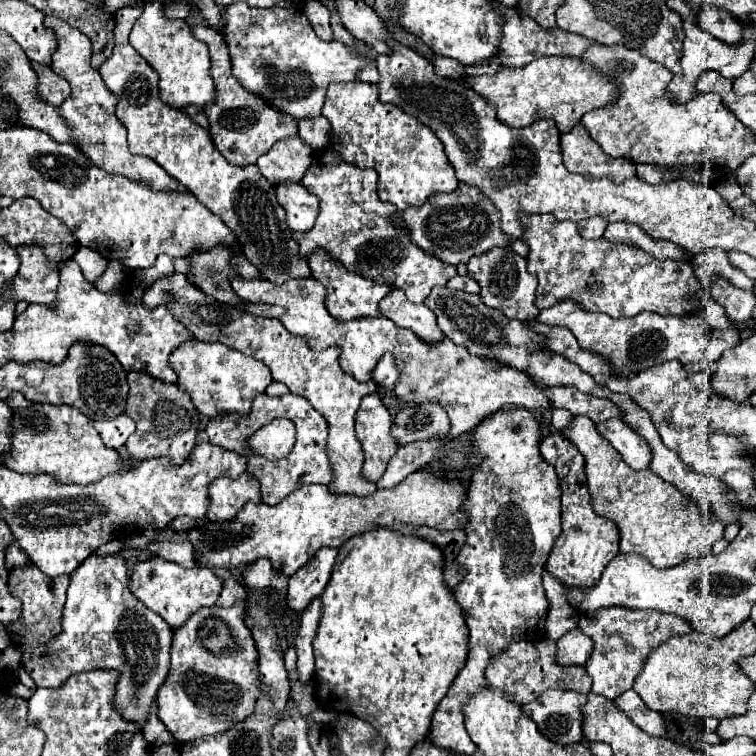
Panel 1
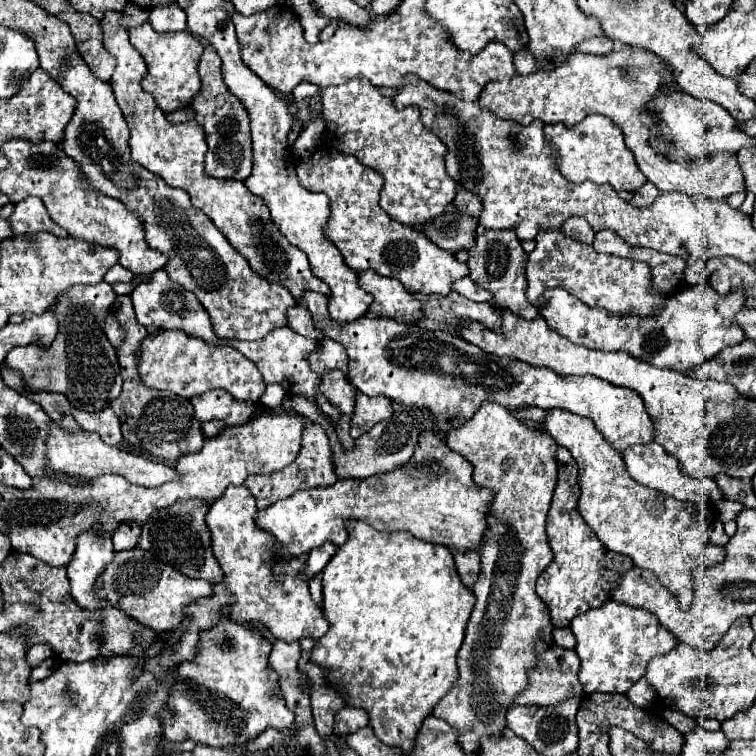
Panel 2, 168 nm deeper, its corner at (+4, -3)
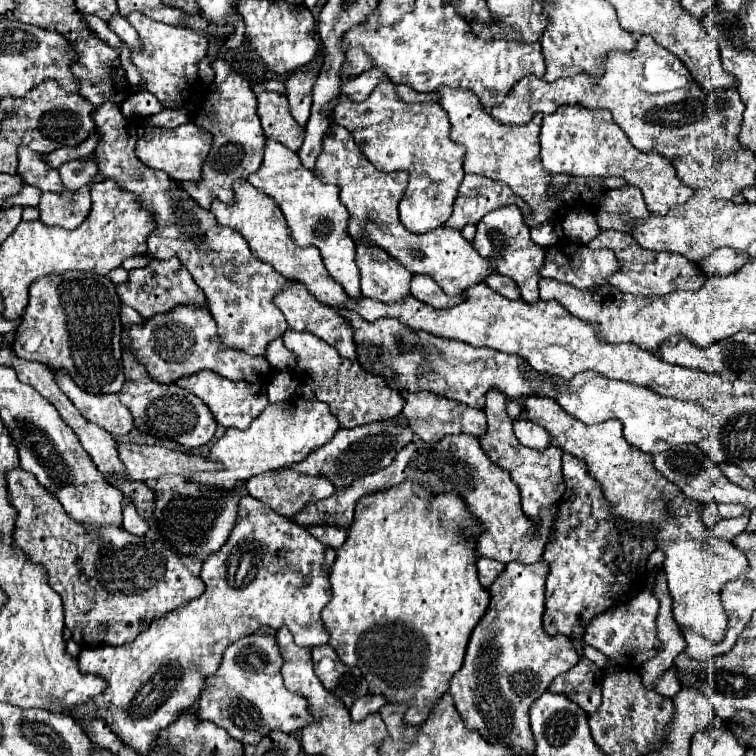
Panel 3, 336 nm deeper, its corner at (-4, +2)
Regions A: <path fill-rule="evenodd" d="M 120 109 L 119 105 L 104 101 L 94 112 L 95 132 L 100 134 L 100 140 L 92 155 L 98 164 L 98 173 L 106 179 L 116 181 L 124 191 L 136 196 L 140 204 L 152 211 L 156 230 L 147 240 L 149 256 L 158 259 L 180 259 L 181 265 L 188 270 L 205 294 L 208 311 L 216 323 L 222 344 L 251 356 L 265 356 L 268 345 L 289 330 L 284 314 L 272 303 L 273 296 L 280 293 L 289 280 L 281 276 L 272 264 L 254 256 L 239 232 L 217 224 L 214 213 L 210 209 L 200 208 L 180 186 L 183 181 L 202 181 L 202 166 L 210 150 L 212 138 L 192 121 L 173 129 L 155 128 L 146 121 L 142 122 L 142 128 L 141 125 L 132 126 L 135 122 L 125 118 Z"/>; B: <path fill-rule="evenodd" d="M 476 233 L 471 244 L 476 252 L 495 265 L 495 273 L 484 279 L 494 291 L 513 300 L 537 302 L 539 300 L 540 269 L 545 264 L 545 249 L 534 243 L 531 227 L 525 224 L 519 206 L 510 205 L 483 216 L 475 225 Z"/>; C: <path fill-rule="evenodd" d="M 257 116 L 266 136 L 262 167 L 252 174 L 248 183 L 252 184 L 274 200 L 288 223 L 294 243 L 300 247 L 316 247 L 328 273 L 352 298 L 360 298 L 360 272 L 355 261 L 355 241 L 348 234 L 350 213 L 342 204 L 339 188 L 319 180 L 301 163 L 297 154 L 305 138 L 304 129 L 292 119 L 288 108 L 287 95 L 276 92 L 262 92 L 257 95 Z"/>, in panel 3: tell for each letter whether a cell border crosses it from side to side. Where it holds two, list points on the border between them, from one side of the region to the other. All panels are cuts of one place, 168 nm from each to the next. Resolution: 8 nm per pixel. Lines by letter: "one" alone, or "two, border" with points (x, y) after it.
A: two, border (138, 126), (134, 144), (135, 154), (149, 167), (163, 170), (179, 183)
B: two, border (495, 272), (507, 275), (515, 282), (521, 299)
C: two, border (267, 139), (276, 139), (296, 152)

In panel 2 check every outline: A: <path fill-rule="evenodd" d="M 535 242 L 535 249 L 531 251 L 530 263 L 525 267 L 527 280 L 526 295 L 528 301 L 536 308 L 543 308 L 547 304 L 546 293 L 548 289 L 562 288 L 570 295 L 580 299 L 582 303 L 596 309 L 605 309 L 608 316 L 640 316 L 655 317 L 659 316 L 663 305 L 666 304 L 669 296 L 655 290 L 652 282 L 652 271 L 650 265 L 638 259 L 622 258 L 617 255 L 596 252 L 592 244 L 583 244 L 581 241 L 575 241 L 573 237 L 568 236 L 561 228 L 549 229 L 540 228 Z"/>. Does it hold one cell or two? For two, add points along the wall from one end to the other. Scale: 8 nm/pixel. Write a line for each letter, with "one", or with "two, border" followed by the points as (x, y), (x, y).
A: one

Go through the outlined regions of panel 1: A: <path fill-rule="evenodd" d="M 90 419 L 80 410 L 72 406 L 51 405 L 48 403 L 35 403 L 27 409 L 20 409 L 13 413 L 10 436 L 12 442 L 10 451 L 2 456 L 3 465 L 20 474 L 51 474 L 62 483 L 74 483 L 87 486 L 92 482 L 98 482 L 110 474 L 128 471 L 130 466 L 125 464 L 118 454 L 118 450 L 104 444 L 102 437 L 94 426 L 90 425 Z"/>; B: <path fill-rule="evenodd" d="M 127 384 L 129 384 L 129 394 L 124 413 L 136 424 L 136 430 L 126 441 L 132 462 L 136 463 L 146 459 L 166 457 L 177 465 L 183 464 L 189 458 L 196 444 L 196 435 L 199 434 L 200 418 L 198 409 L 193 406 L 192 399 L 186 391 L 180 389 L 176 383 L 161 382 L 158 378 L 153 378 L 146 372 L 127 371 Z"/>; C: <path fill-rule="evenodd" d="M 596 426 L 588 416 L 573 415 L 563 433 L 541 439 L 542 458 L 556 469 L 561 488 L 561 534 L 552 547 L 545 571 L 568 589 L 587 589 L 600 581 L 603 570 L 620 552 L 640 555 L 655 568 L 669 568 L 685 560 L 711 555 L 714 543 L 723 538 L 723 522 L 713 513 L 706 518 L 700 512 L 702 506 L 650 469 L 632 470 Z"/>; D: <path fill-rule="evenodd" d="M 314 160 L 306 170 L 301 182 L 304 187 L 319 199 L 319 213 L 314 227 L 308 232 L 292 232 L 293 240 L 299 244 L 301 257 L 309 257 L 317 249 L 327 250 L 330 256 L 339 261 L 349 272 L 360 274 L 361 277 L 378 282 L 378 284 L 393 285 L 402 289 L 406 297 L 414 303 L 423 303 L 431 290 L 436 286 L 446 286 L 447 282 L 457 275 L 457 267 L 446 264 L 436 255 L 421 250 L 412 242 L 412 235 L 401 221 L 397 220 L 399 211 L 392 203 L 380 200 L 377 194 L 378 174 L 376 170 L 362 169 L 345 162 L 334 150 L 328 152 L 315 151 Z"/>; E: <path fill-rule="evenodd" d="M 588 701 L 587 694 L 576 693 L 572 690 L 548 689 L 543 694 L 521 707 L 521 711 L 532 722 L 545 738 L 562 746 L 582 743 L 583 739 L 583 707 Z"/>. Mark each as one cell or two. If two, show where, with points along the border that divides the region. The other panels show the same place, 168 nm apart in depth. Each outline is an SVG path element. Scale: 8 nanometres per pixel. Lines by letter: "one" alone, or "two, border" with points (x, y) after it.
A: one
B: one
C: two, border (563, 433), (583, 457), (591, 507), (595, 513), (607, 517), (616, 526), (620, 551)
D: one
E: one

